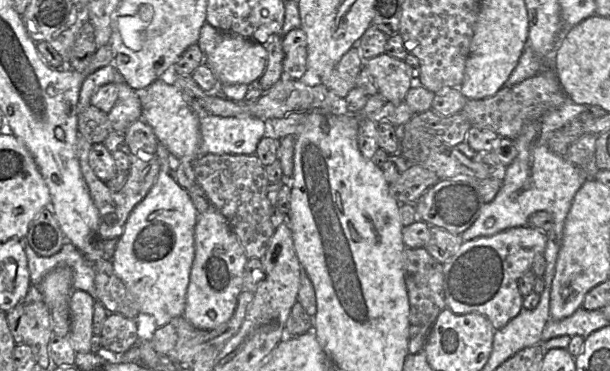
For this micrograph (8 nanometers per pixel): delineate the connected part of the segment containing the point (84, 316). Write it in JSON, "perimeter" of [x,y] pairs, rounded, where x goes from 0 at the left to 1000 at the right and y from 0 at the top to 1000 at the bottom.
{"perimeter":[[[120,782],[113,803],[113,911],[125,951],[149,949],[154,803],[139,784]]]}

